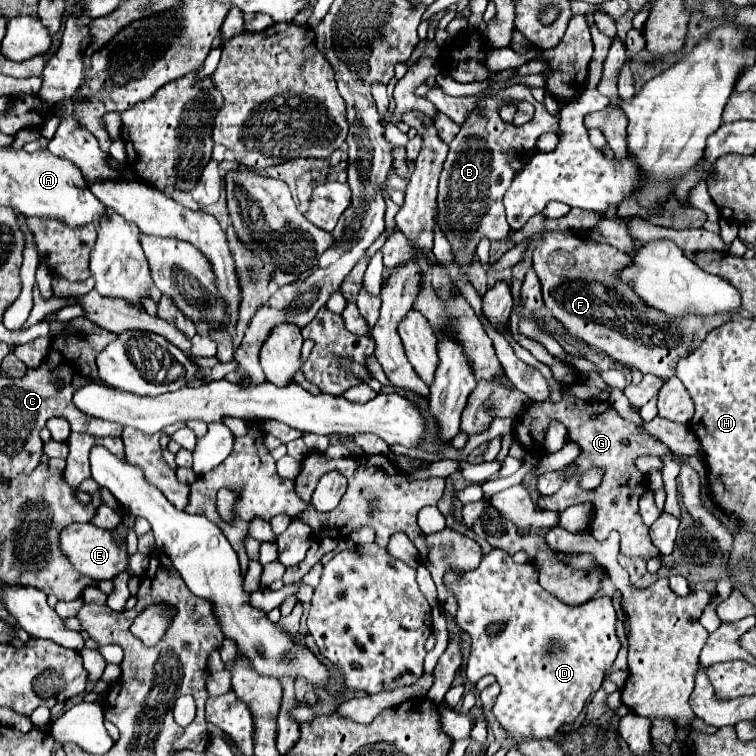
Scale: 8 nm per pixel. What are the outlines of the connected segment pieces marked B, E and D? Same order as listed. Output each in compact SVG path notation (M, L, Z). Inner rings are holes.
M524 84L500 90L494 96L480 100L476 108L478 110L472 110L468 122L452 140L452 148L444 162L444 172L438 186L440 224L464 274L470 268L468 260L472 258L482 236L488 236L490 240L502 240L510 234L502 196L508 190L508 184L512 184L512 176L516 176L516 172L520 172L520 168L524 168L524 164L528 164L528 160L534 156L538 136L544 132L560 130L560 118L550 114L544 104L536 102L530 88ZM508 100L532 102L532 106L536 108L534 118L522 126L504 122L498 114L498 108L504 106ZM480 112L484 112L484 116L480 116Z
M70 524L60 534L60 546L62 546L62 552L68 556L68 560L72 562L72 566L82 574L92 576L94 580L112 580L114 576L128 572L126 542L116 540L112 530L104 530L94 524Z
M494 550L486 554L480 566L458 578L456 572L446 576L448 590L458 598L456 624L470 634L472 650L466 662L468 680L480 680L486 674L494 674L500 684L500 694L492 706L492 714L506 732L508 746L518 746L522 740L552 738L560 728L572 724L582 712L586 700L600 690L606 670L614 664L622 646L616 636L616 610L606 596L594 598L582 606L562 604L538 584L536 564L516 564L506 552ZM492 622L506 622L500 636L490 638L486 626Z

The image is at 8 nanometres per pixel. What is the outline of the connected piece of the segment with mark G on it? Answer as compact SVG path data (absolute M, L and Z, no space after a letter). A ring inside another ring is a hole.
M564 394L562 400L556 404L552 400L532 402L530 408L526 408L516 420L516 428L514 428L516 442L522 444L522 448L528 450L530 454L540 456L544 452L544 448L542 448L544 438L546 438L546 432L548 432L548 426L552 420L558 420L566 426L568 440L578 444L580 454L574 460L576 472L564 480L562 488L556 494L538 498L538 508L562 512L574 504L590 504L592 506L592 522L590 522L588 530L596 540L602 540L612 530L616 530L620 534L620 554L644 558L644 560L656 558L658 548L652 544L648 526L642 522L640 510L638 510L638 500L646 494L648 484L646 484L644 474L638 472L634 460L638 456L660 456L662 458L666 454L672 454L670 448L664 442L660 442L656 436L648 434L644 428L638 428L634 422L624 420L610 406L610 402L584 402L584 400L576 400L568 394ZM622 440L630 440L630 444L624 446ZM594 466L600 466L606 470L604 480L600 484L600 490L584 492L578 488L578 480L586 470L590 470Z

